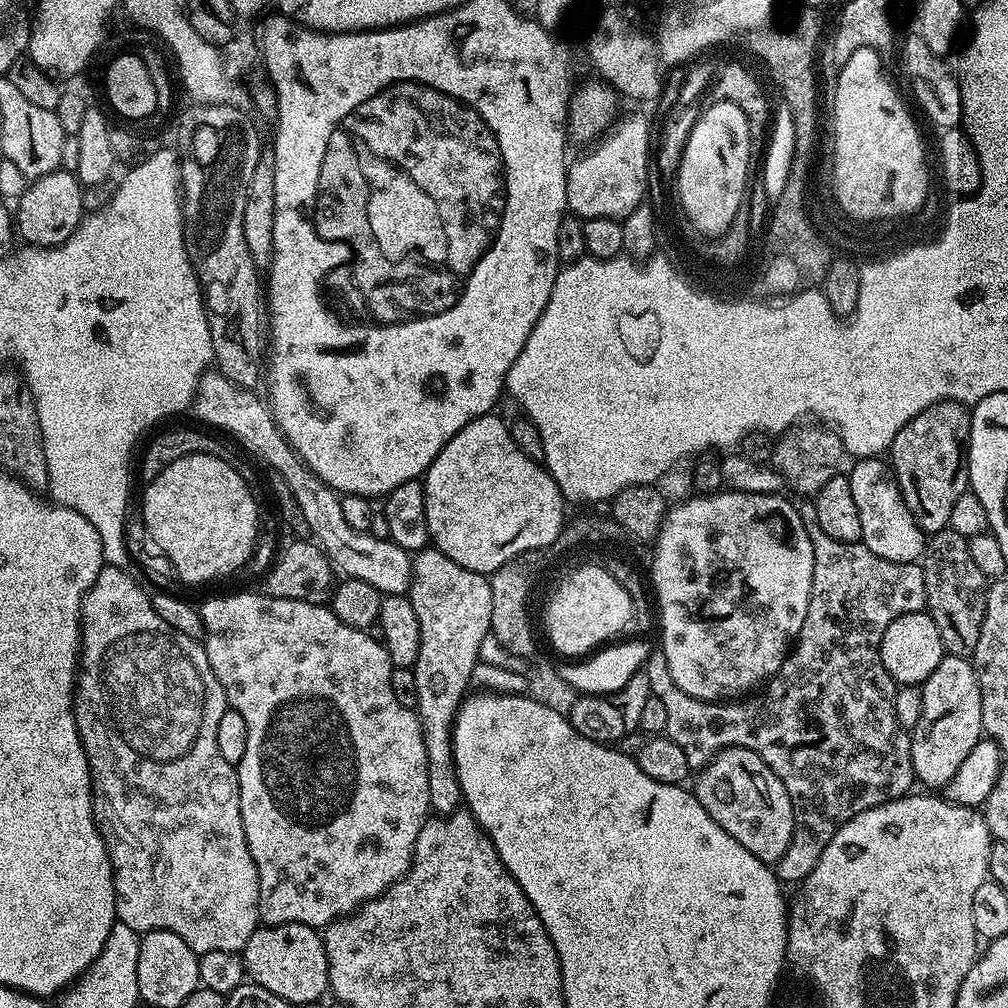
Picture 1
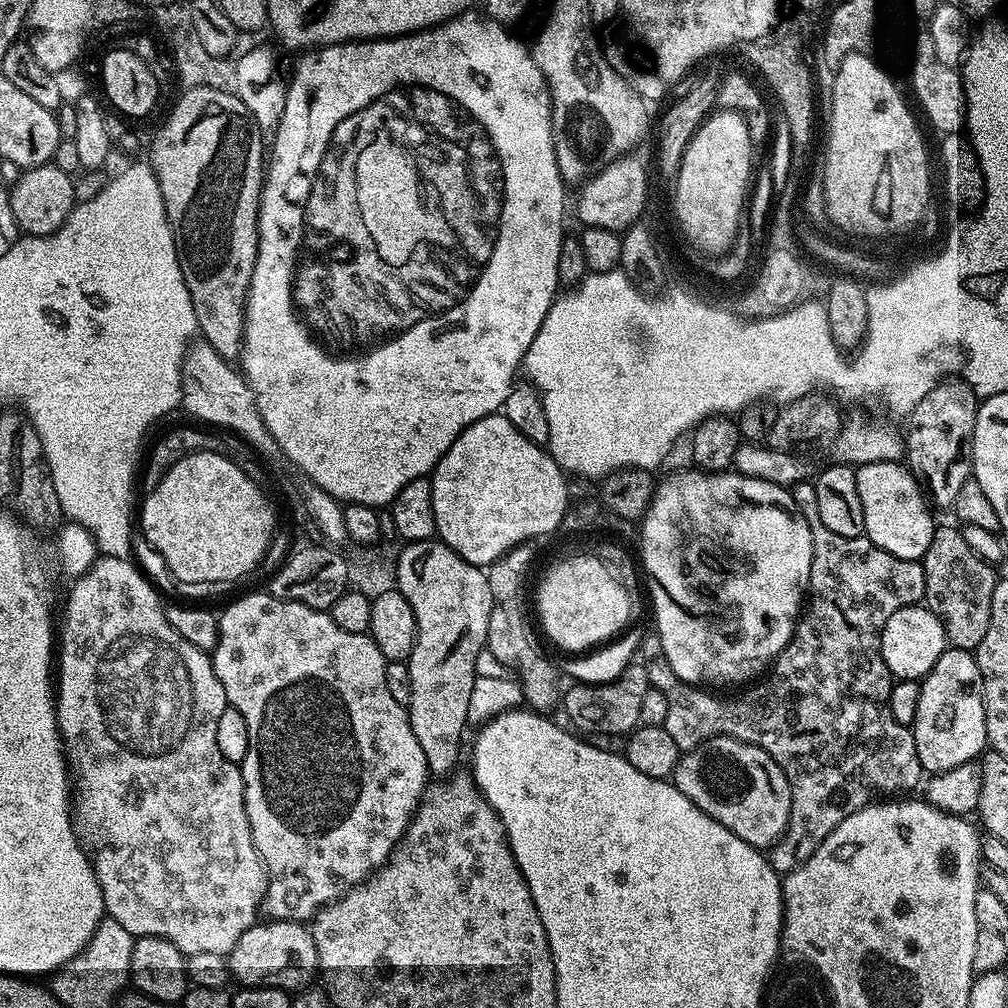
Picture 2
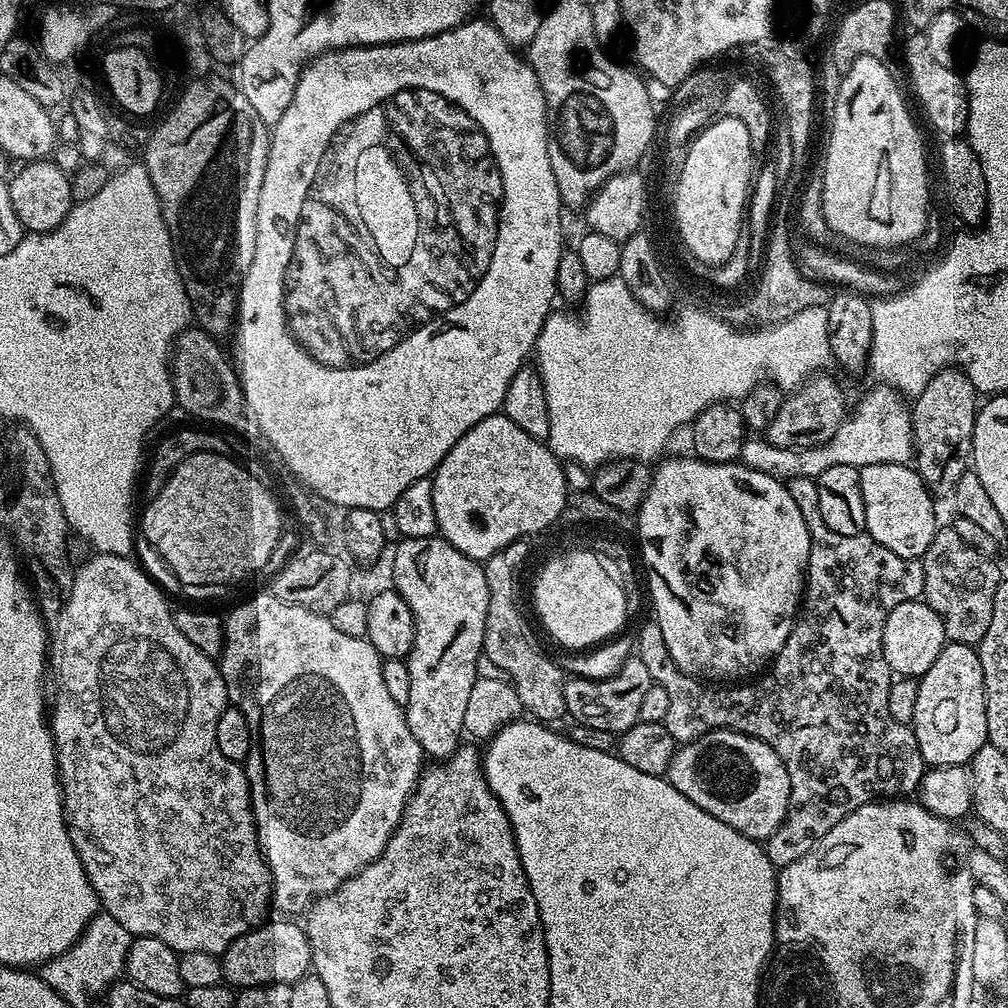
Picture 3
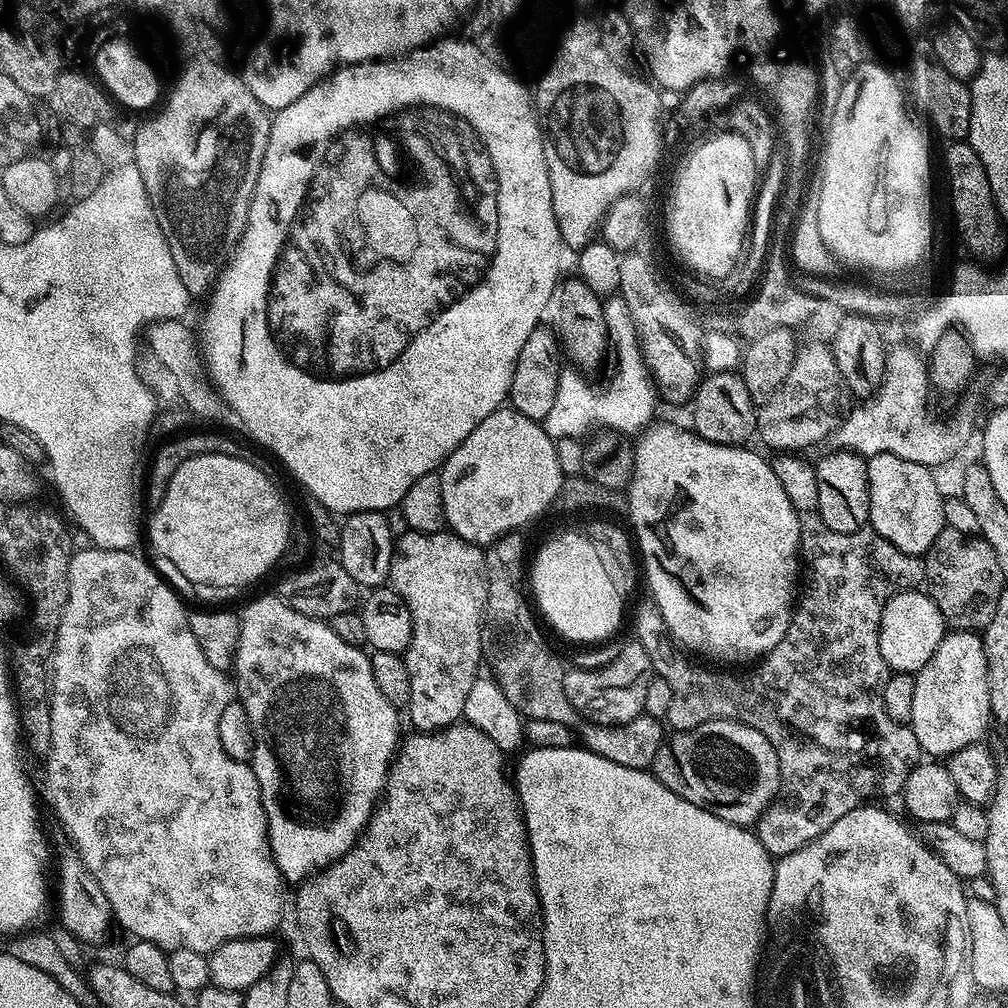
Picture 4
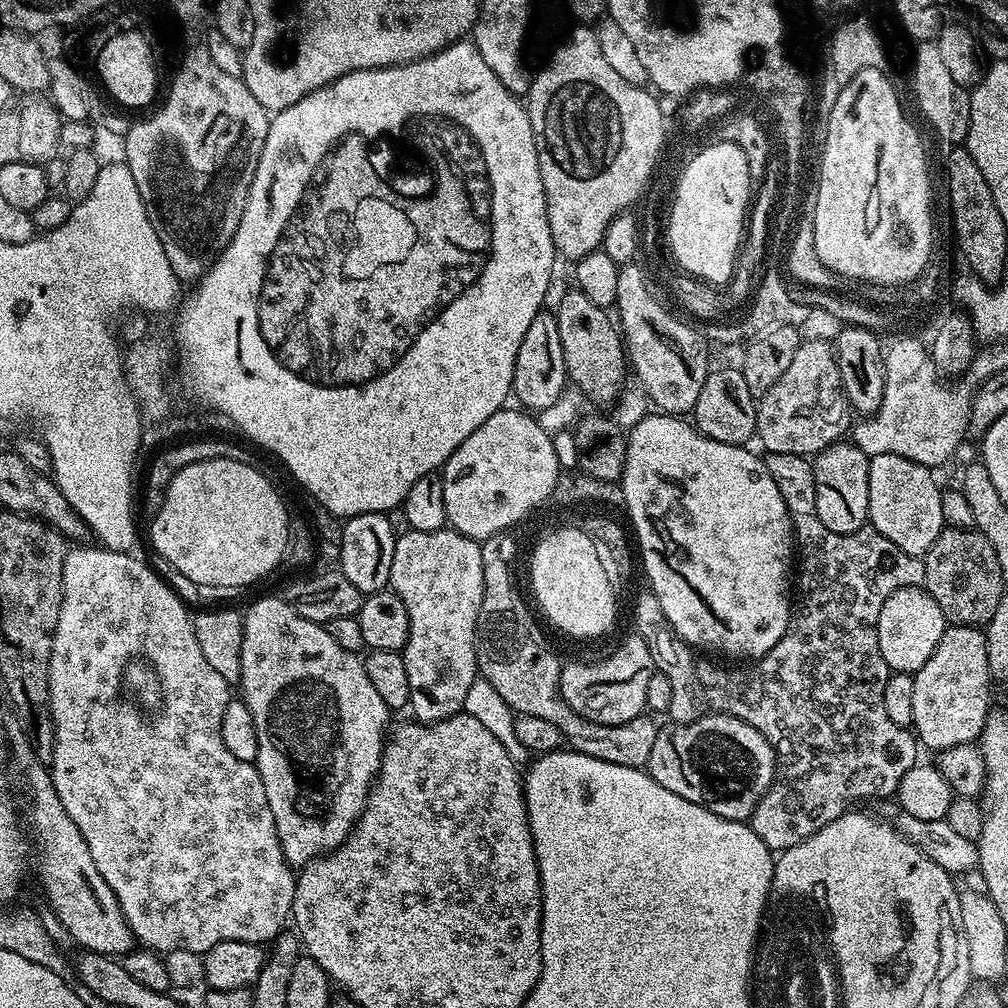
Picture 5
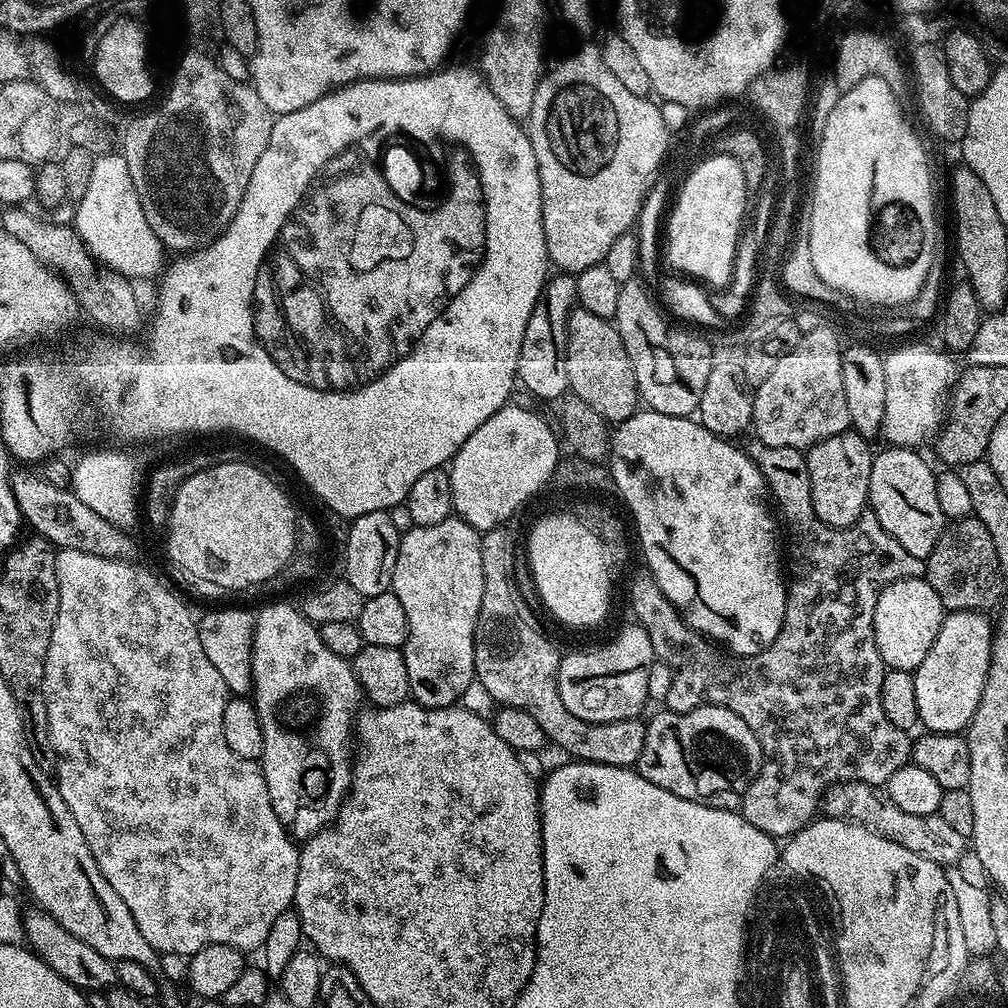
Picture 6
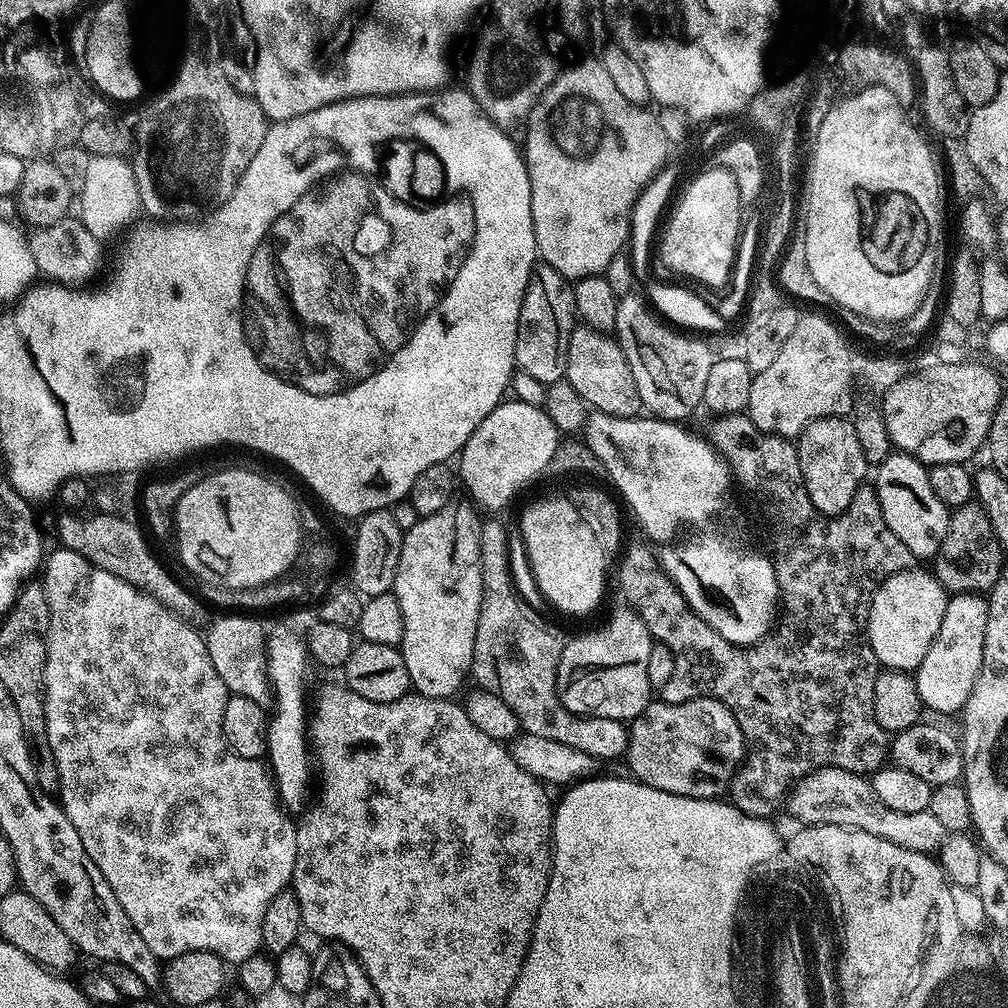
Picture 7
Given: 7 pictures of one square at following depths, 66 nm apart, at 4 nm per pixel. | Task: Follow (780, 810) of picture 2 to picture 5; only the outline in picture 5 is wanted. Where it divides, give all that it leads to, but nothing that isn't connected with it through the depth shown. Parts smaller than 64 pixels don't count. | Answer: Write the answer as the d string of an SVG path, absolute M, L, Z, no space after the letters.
M713 714L692 720L689 724L673 723L672 728L661 727L654 738L654 747L646 765L648 775L666 790L694 802L727 820L751 821L752 812L758 806L776 779L776 751L744 720L737 716Z

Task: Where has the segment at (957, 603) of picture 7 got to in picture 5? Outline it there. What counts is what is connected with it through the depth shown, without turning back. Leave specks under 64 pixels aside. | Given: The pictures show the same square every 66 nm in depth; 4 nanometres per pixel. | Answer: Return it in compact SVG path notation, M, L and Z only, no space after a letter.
M971 624L945 627L942 638L930 654L926 666L912 676L914 682L914 718L911 727L919 743L933 750L971 744L979 737L990 711L988 695L994 689L988 669L987 635Z

